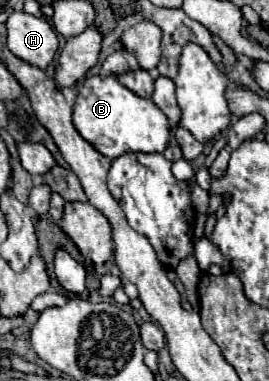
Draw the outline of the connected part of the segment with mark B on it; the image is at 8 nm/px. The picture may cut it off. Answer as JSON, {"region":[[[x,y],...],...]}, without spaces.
{"region":[[[99,74],[89,76],[79,92],[73,106],[73,124],[77,132],[93,144],[97,152],[107,158],[119,158],[127,152],[157,152],[161,154],[169,142],[167,116],[153,104],[153,100],[139,98],[127,90],[115,76]]]}

